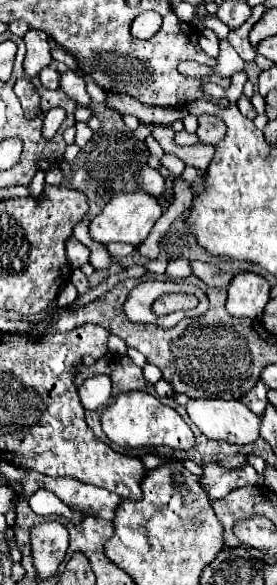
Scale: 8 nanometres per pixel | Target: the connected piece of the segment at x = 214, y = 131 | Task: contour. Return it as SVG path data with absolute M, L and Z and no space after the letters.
M202 114L198 116L200 120L200 140L204 144L218 144L218 140L222 140L222 136L226 134L226 126L220 118L216 116L208 116L208 114Z

